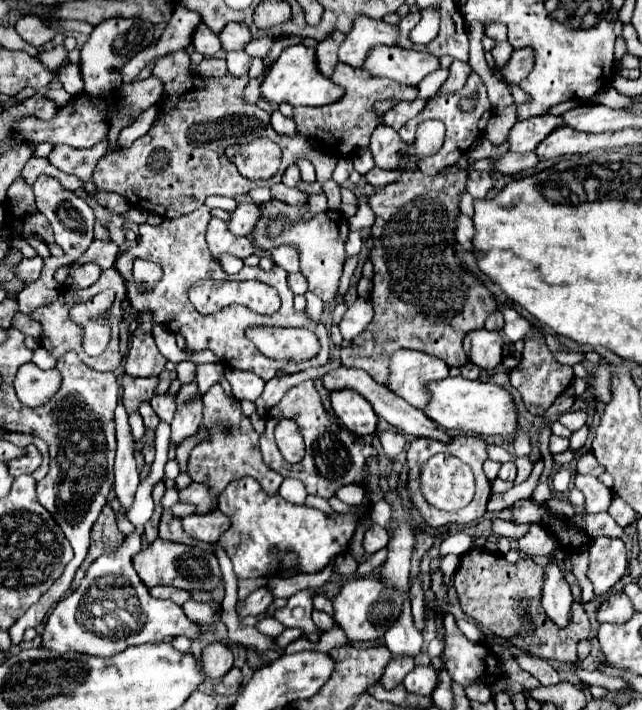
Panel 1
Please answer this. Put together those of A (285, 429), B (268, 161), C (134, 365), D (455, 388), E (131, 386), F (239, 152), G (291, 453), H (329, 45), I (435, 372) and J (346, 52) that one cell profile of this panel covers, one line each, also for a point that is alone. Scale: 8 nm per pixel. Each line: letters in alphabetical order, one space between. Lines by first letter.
A G
B F
C
D
E
H
I
J

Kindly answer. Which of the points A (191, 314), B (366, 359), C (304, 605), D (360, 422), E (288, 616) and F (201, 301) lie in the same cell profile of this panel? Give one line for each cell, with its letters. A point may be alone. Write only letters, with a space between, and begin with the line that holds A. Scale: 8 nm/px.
A
B
C E
D
F

